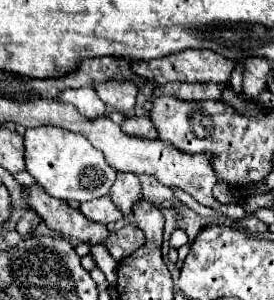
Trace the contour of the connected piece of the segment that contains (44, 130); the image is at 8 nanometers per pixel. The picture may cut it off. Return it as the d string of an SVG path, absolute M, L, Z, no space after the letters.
M35 127L25 131L25 169L51 197L61 201L89 201L109 193L117 175L105 157L79 133L61 127Z

